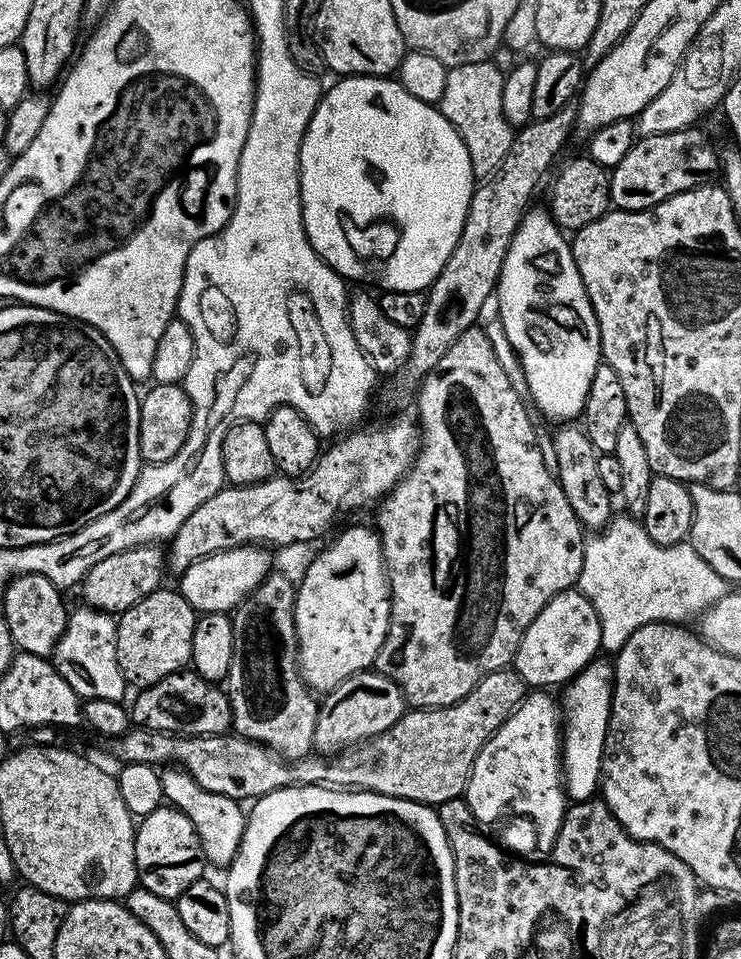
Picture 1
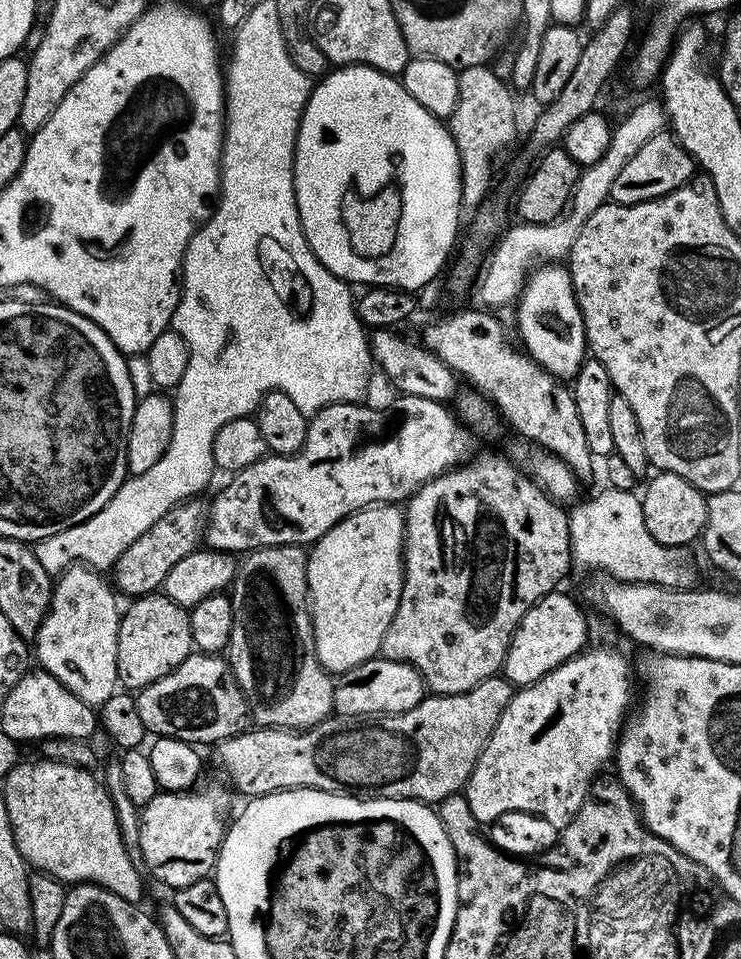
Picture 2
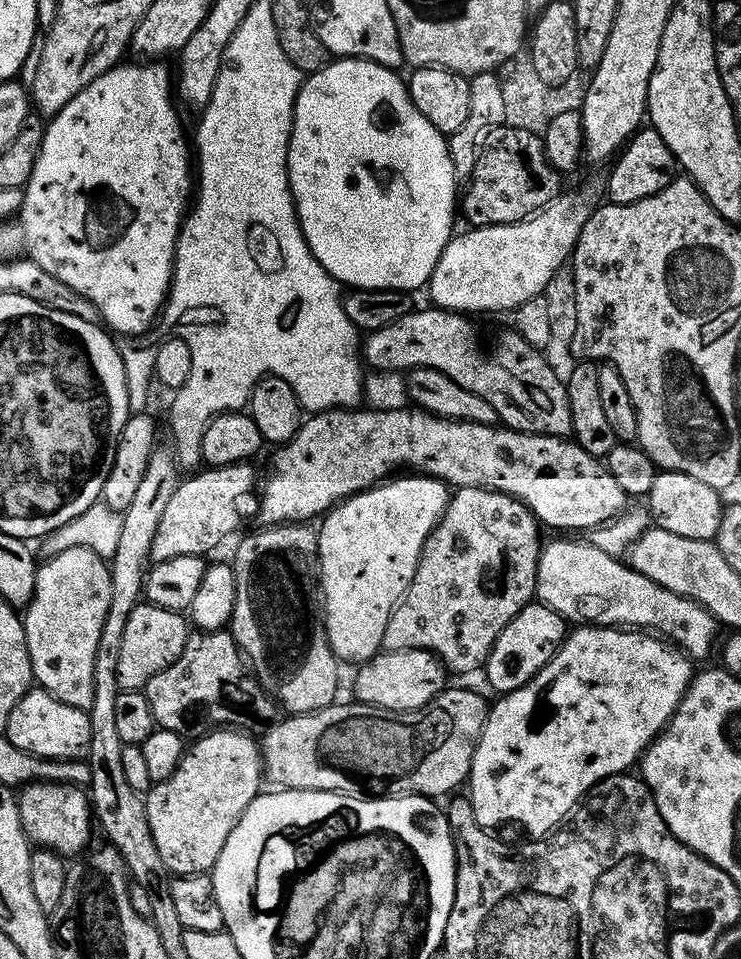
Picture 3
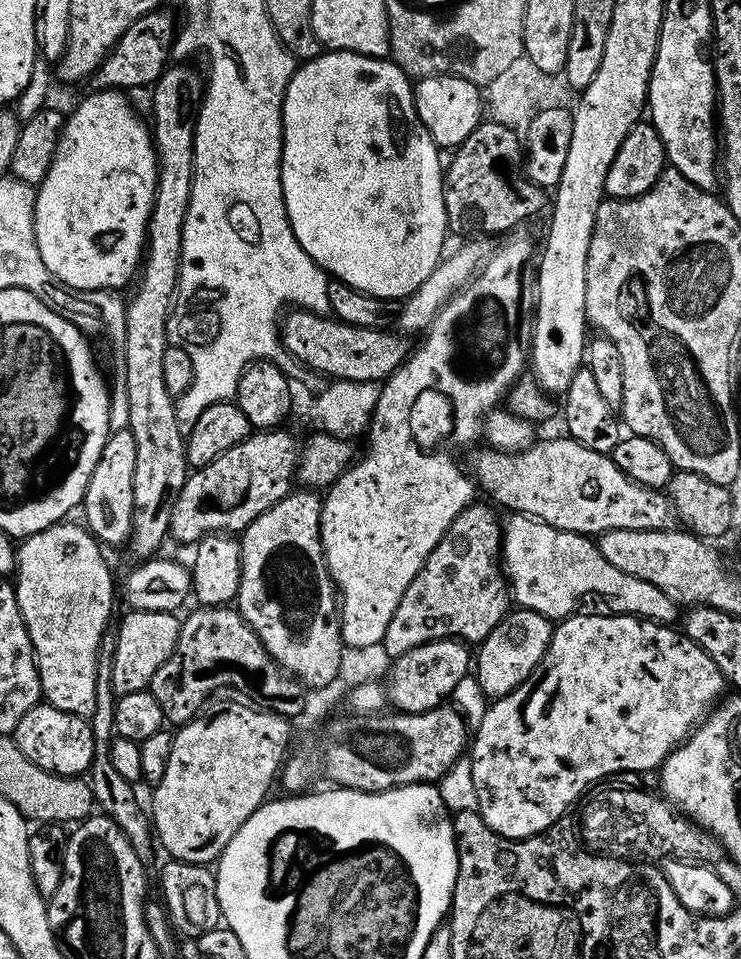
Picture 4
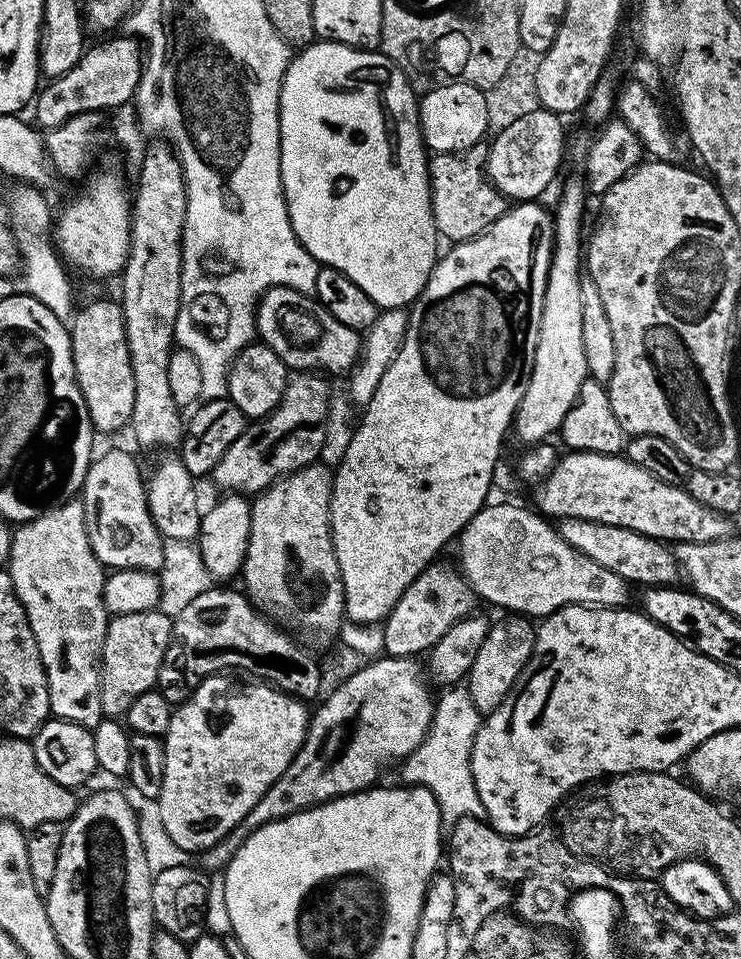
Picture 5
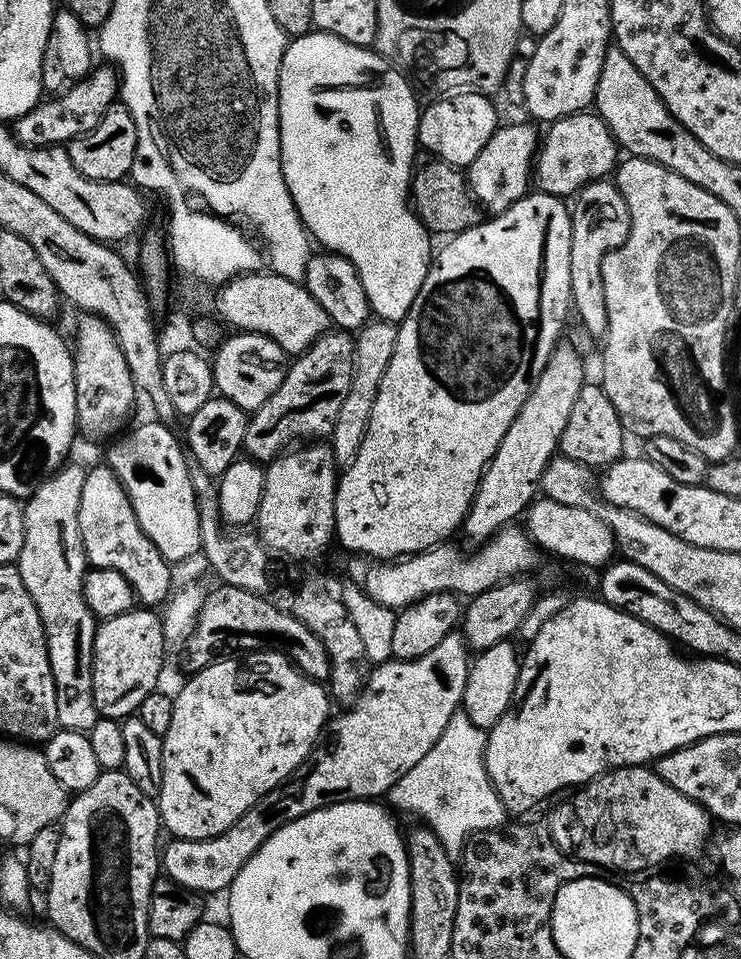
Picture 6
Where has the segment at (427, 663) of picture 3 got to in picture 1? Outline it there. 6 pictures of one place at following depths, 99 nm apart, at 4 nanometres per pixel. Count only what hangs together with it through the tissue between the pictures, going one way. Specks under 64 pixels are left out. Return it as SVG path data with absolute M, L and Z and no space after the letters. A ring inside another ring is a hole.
M375 670L359 672L319 701L320 713L314 726L313 749L320 754L335 754L373 736L382 734L404 717L406 701L402 690L386 674Z

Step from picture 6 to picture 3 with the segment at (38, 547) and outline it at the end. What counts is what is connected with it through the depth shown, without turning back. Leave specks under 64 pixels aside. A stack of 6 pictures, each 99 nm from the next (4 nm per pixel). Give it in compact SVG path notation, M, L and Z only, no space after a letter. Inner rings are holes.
M62 550L37 567L36 589L22 616L32 674L39 687L75 708L87 710L94 702L94 652L111 597L109 565L94 550Z

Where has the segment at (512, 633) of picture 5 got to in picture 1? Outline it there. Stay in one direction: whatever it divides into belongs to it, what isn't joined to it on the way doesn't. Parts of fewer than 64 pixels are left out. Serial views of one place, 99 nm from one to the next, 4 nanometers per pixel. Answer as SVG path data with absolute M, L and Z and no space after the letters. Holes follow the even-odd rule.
M563 592L542 606L542 614L538 614L538 618L530 622L526 634L522 634L514 661L516 673L532 690L548 690L551 684L567 685L587 664L597 659L601 640L602 626L598 614L583 592Z

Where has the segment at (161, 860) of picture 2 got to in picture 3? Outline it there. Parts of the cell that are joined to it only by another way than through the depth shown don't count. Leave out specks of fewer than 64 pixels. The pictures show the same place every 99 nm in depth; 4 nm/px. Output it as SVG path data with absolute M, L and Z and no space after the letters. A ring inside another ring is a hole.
M227 727L193 739L174 774L148 789L144 802L146 818L150 818L150 834L154 834L158 854L162 854L169 873L211 873L222 846L226 846L226 838L230 838L230 830L234 830L246 806L261 791L262 748L248 736L251 735L247 731Z

